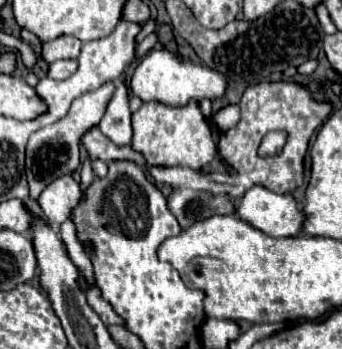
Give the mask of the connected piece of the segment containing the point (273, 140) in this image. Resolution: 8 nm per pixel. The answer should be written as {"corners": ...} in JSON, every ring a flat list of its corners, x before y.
{"corners":[[270,131,260,147,258,147,258,155,260,157,274,157,278,153,282,153,282,147,286,145,286,131]]}

